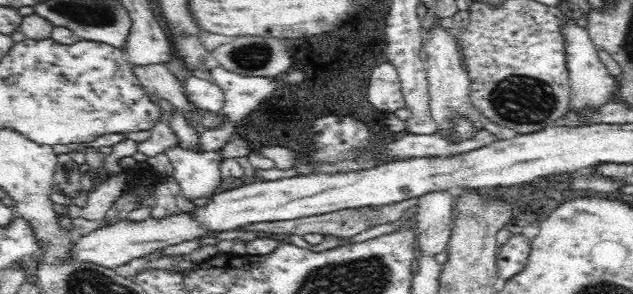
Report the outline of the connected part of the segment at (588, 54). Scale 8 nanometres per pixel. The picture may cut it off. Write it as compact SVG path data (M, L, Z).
M566 18L560 29L561 39L564 40L564 55L567 56L568 83L571 84L571 101L568 110L581 108L598 108L598 105L611 101L617 89L617 78L605 66L605 57L600 54L596 45L591 41L586 29L575 26Z

